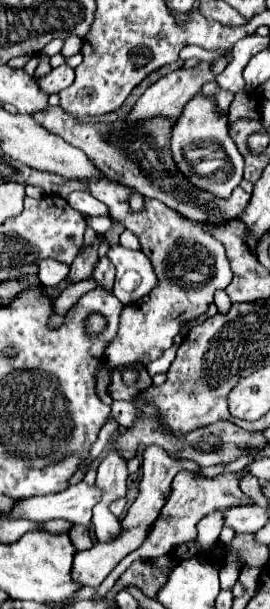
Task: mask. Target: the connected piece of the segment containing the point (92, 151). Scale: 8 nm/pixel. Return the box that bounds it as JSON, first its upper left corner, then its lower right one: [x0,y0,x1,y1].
[33,106,251,226]

